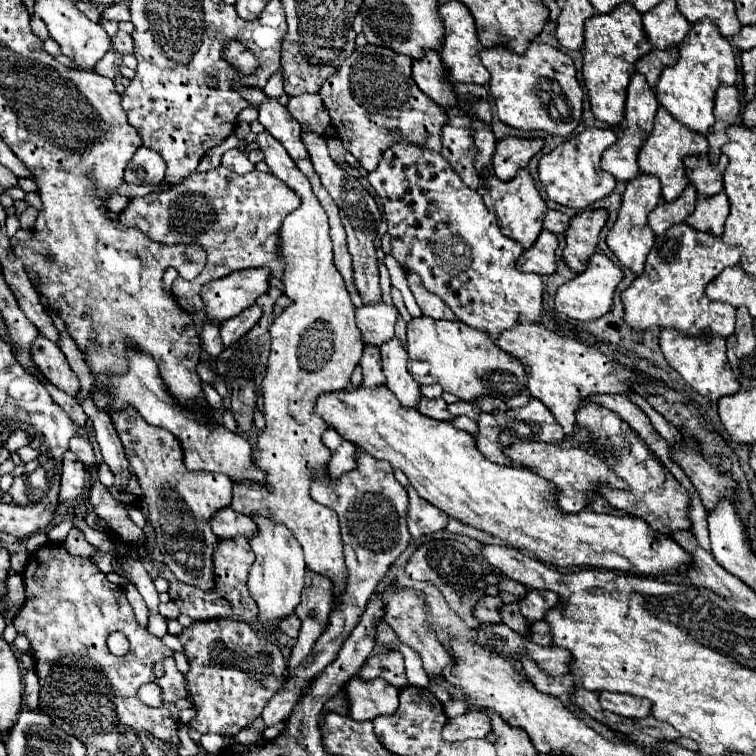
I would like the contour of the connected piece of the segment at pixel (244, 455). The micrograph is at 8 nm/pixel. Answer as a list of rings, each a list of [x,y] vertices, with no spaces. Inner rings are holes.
[[[132,346],[128,350],[128,354],[130,354],[128,356],[128,360],[130,360],[128,374],[96,376],[92,396],[100,408],[110,410],[110,408],[124,408],[126,404],[130,404],[142,414],[142,418],[148,424],[170,430],[180,440],[180,444],[184,448],[184,462],[186,462],[186,466],[190,466],[190,470],[224,472],[232,480],[262,480],[262,472],[258,472],[258,468],[254,468],[254,462],[252,462],[252,446],[242,436],[238,436],[222,426],[208,426],[208,424],[200,424],[200,422],[192,420],[190,412],[182,410],[168,394],[168,390],[158,374],[156,362],[150,356],[134,350]]]

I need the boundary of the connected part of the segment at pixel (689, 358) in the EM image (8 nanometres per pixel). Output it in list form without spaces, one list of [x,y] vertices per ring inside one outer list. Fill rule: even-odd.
[[[662,330],[660,332],[660,348],[664,352],[666,362],[704,398],[716,402],[722,396],[732,396],[734,392],[738,392],[740,386],[730,372],[724,338],[716,338],[716,336],[690,338],[690,336],[682,336],[680,332]]]

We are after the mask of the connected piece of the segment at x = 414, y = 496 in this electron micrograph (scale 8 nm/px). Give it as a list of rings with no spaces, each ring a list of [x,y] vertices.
[[[408,486],[406,490],[408,490],[408,514],[406,514],[406,518],[408,518],[408,530],[410,530],[414,540],[446,528],[446,524],[448,524],[446,514],[442,514],[436,506],[432,506],[424,498],[420,498],[412,486]]]

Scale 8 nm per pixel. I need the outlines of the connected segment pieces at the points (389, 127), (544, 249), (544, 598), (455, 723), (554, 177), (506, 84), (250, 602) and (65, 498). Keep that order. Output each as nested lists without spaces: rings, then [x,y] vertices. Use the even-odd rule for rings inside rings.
[[[374,44],[358,46],[350,60],[322,84],[318,94],[330,112],[332,126],[344,148],[366,172],[376,168],[382,152],[394,144],[394,140],[416,142],[418,146],[440,152],[446,112],[414,84],[410,56]]]
[[[542,230],[536,242],[522,252],[522,256],[516,262],[516,268],[520,272],[550,276],[556,270],[556,248],[558,248],[556,236],[552,232]]]
[[[528,590],[524,598],[518,600],[520,612],[528,622],[542,620],[544,612],[558,602],[558,594],[548,592],[548,590]]]
[[[466,712],[444,724],[442,738],[448,742],[462,742],[470,738],[484,738],[490,730],[490,718],[486,712]]]
[[[588,128],[582,134],[574,136],[572,140],[566,140],[560,146],[556,146],[550,154],[542,156],[538,166],[538,176],[548,198],[568,208],[586,208],[596,200],[608,196],[614,190],[616,182],[614,176],[606,174],[600,168],[600,158],[602,152],[610,148],[614,142],[616,142],[616,134],[610,128],[606,130]]]
[[[532,40],[528,44],[528,50],[524,54],[516,54],[510,48],[498,44],[494,48],[482,48],[480,50],[480,60],[484,68],[490,72],[490,90],[496,100],[498,108],[498,118],[504,124],[510,124],[520,130],[544,130],[556,136],[568,136],[576,130],[580,116],[582,116],[582,88],[576,80],[576,68],[572,58],[548,44],[542,44],[538,40]]]
[[[244,536],[230,538],[230,540],[220,540],[216,550],[214,550],[214,588],[208,592],[202,592],[200,588],[188,586],[180,582],[164,564],[154,564],[156,574],[166,578],[170,588],[168,594],[172,602],[180,608],[182,614],[190,616],[192,620],[214,620],[214,618],[240,618],[246,622],[256,622],[258,620],[258,604],[250,596],[248,590],[248,572],[254,562],[254,552]]]
[[[72,452],[64,454],[64,466],[62,466],[62,480],[60,480],[60,494],[58,502],[70,502],[74,498],[80,498],[86,488],[86,468],[74,460]]]

